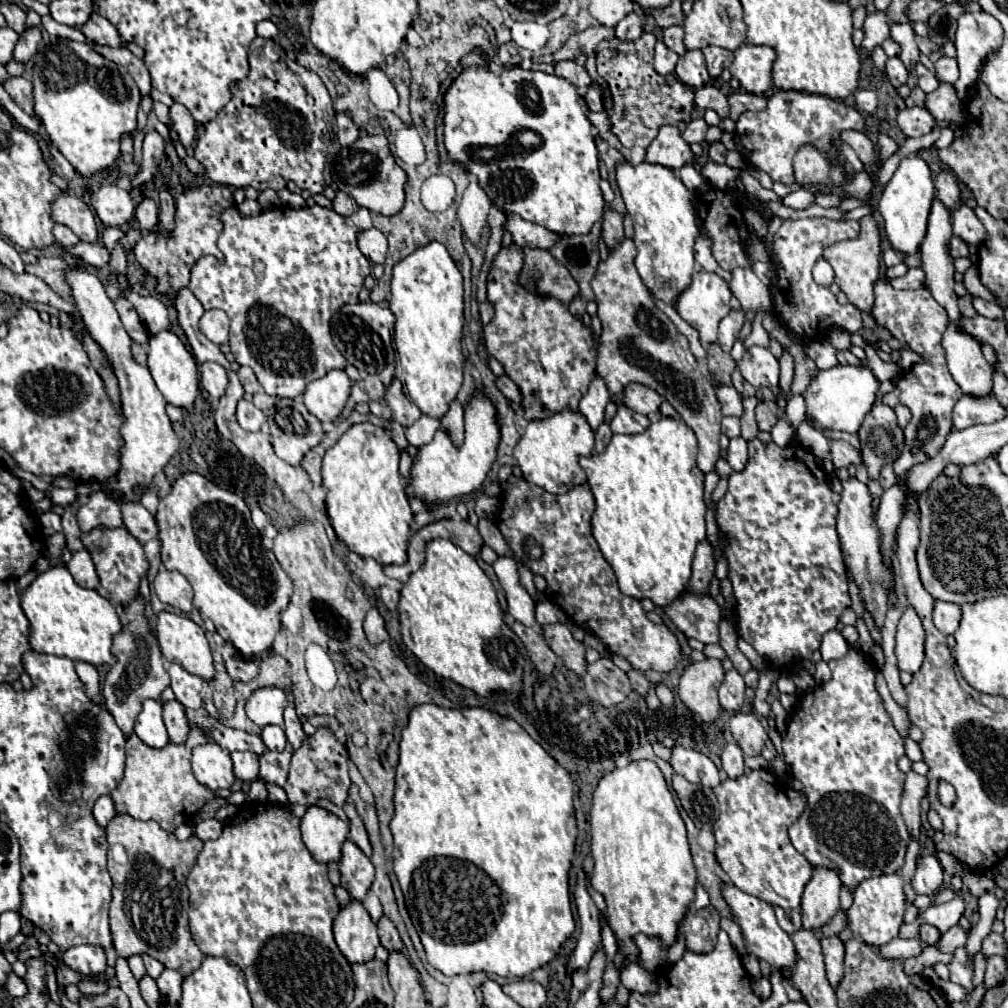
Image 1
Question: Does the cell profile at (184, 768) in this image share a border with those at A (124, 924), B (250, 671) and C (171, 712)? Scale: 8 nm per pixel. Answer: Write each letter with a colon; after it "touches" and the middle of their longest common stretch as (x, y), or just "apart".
A: touches (145, 820)
B: apart
C: touches (184, 741)

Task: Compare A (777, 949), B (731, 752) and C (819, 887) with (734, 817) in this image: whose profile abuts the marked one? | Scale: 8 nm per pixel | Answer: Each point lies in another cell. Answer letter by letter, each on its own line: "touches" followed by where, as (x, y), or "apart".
A: touches (752, 895)
B: touches (733, 778)
C: touches (804, 887)

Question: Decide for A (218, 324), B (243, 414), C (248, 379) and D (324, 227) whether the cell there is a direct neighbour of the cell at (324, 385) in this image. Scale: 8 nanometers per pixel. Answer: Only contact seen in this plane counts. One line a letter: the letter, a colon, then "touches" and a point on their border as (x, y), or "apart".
A: apart
B: apart
C: apart
D: touches (320, 377)

